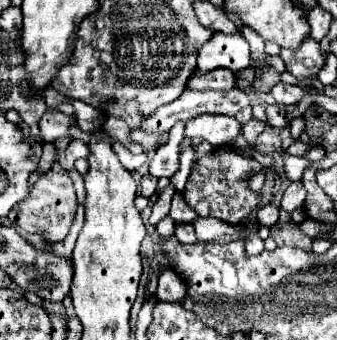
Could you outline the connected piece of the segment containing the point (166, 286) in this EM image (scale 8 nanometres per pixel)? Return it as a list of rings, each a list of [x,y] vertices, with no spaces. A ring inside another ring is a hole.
[[[165,268],[159,274],[159,286],[157,286],[157,300],[159,302],[179,302],[187,292],[187,284],[181,280],[177,272],[171,268]]]

